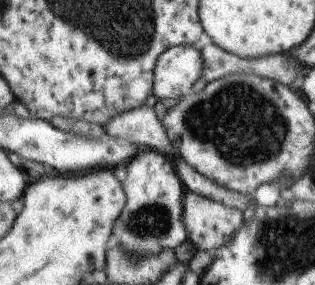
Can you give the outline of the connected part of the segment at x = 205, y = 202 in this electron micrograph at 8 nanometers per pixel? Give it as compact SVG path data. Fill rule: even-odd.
M186 191L183 216L188 238L196 248L211 254L227 245L244 225L243 212Z

